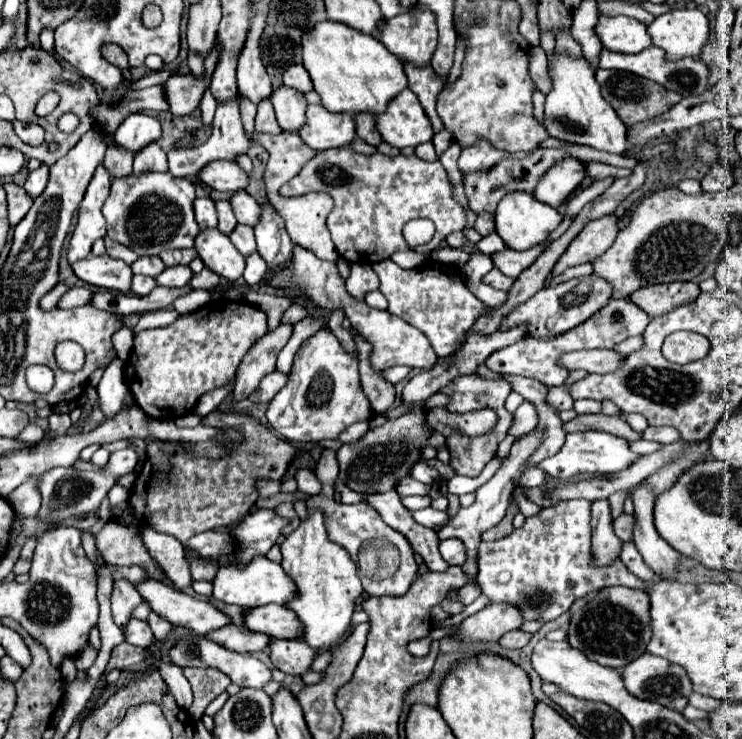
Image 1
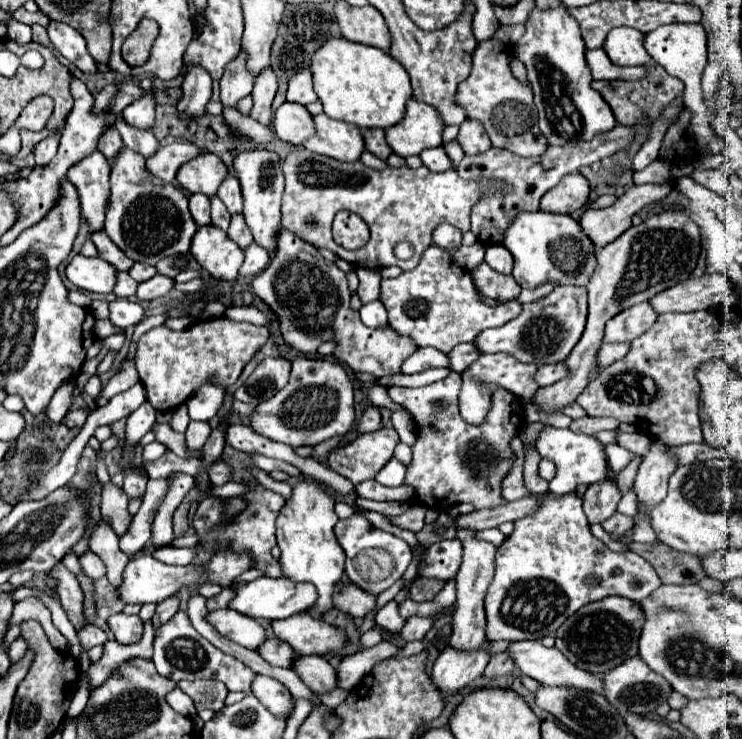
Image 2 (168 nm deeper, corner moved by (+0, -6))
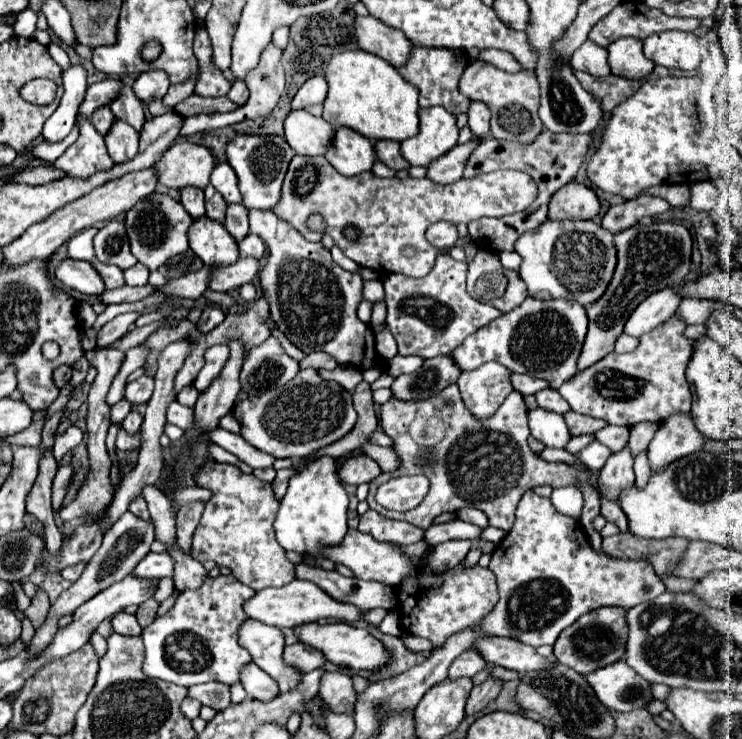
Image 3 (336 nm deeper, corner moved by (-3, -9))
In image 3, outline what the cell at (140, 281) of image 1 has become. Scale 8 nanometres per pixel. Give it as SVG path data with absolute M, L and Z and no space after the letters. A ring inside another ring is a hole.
M97 260L91 262L95 266L95 270L99 272L99 276L103 278L105 282L105 288L111 290L111 288L119 288L119 286L125 286L125 280L123 280L123 270L121 268L115 268L115 266L107 266L107 264L99 264Z

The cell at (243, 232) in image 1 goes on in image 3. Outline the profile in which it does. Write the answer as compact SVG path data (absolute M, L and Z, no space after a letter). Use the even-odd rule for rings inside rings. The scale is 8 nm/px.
M231 204L227 206L227 214L225 214L225 228L229 230L229 234L239 242L249 234L249 218L247 218L247 208L243 208L243 204Z

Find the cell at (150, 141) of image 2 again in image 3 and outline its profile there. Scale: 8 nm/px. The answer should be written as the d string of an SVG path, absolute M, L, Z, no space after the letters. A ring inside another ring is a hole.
M123 84L119 96L111 102L111 110L117 118L127 120L135 130L141 130L141 126L145 122L143 104L139 104L139 98L135 96L135 92L131 92L129 84Z

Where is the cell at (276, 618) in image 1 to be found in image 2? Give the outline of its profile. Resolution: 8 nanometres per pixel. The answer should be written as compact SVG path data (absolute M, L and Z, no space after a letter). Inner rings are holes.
M296 613L296 617L286 617L284 621L272 621L272 631L278 639L292 645L298 655L324 655L340 649L344 643L344 631L322 619L312 619L308 613Z

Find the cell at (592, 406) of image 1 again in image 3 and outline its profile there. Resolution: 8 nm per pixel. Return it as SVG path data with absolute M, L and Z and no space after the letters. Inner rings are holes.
M545 388L543 392L537 392L535 398L537 398L539 406L545 408L545 410L551 410L551 412L557 412L557 414L565 414L565 412L571 410L569 404L559 396L559 392L551 390L551 388Z

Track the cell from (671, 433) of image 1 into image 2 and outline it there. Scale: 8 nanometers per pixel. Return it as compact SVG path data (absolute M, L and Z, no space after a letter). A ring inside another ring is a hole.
M616 431L618 433L618 439L616 443L626 447L628 451L634 451L636 455L644 457L650 449L650 437L644 435L644 433L622 433L622 431Z

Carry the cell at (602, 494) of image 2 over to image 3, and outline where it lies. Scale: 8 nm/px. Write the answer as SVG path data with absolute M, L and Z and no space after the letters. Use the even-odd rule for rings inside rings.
M625 446L619 452L613 452L607 460L607 464L601 468L599 488L601 496L609 500L619 500L619 494L623 488L631 486L635 482L633 474L633 454L629 446Z

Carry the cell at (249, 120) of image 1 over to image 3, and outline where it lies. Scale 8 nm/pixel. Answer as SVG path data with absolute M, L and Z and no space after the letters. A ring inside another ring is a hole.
M233 80L233 86L231 86L227 98L235 100L235 102L239 102L239 104L245 104L245 102L247 102L247 96L249 96L249 90L247 90L245 82L243 82L243 80Z

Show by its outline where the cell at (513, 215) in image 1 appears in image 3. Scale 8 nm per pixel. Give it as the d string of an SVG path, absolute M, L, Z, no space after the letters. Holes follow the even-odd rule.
M547 220L537 230L525 232L517 240L515 252L523 258L519 276L527 284L531 296L541 300L575 300L581 306L589 306L603 296L617 264L613 234L597 220Z

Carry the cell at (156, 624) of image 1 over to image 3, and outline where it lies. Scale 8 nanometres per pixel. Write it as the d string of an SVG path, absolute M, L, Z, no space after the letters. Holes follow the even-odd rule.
M159 578L159 582L157 582L157 592L155 592L157 602L163 602L173 590L175 590L173 578Z

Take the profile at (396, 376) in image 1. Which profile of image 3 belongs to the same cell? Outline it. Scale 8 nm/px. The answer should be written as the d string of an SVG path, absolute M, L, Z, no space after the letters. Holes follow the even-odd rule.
M337 366L335 370L317 370L317 372L325 380L335 380L343 388L347 388L349 392L355 388L355 384L359 384L363 380L361 370L355 368L355 366Z

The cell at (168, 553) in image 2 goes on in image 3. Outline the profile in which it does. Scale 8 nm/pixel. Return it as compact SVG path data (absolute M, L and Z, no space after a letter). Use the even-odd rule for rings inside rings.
M149 552L135 568L133 574L139 578L161 578L161 576L173 576L173 560L169 554L161 552Z

